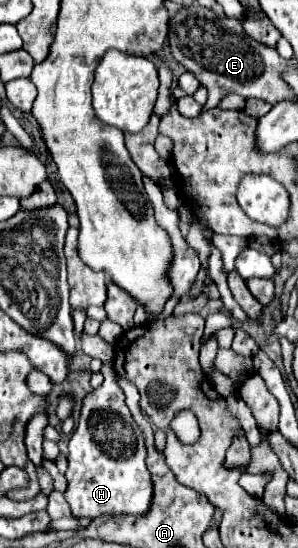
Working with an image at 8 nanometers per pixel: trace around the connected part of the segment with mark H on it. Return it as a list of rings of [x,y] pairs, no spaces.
[[[103,364],[101,368],[105,380],[99,388],[89,392],[83,398],[79,422],[71,434],[69,440],[69,468],[65,472],[67,478],[67,490],[65,500],[71,506],[73,516],[77,518],[99,518],[99,516],[143,516],[151,508],[151,496],[153,496],[153,482],[151,474],[147,470],[147,448],[143,444],[143,430],[135,424],[121,388],[115,382],[115,372],[109,364]]]

